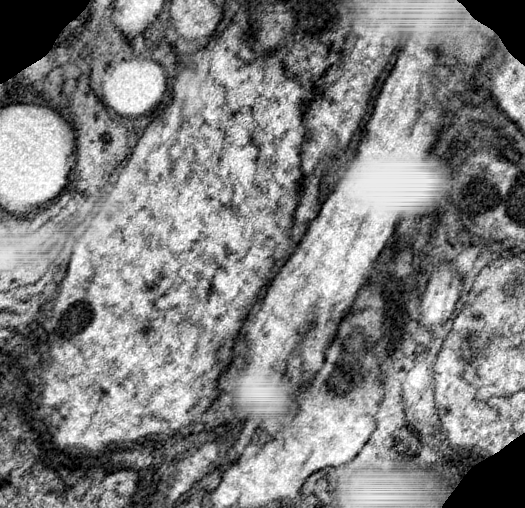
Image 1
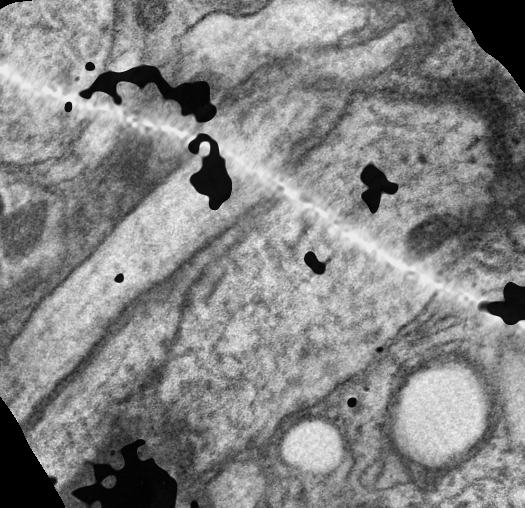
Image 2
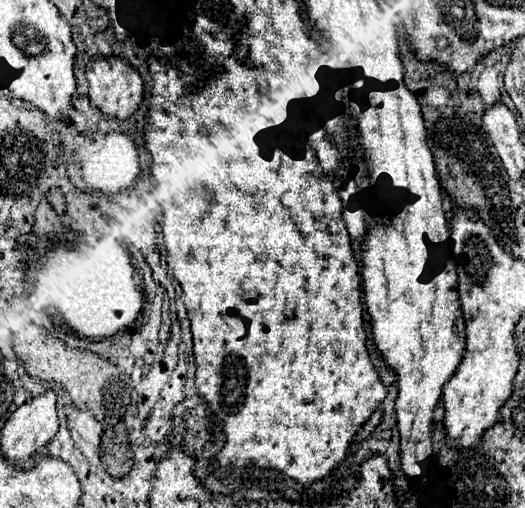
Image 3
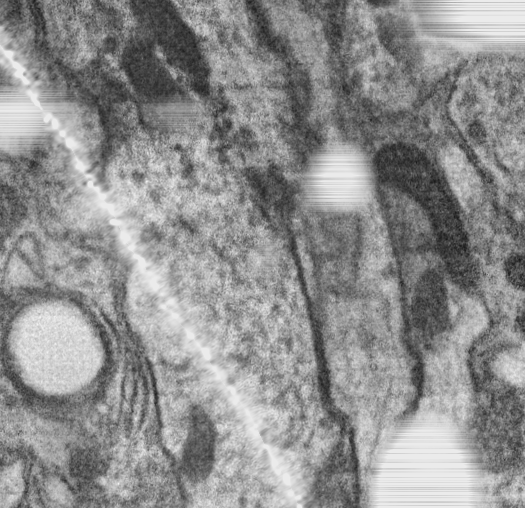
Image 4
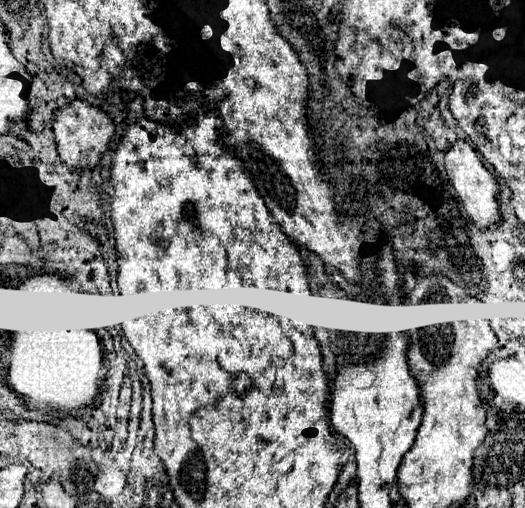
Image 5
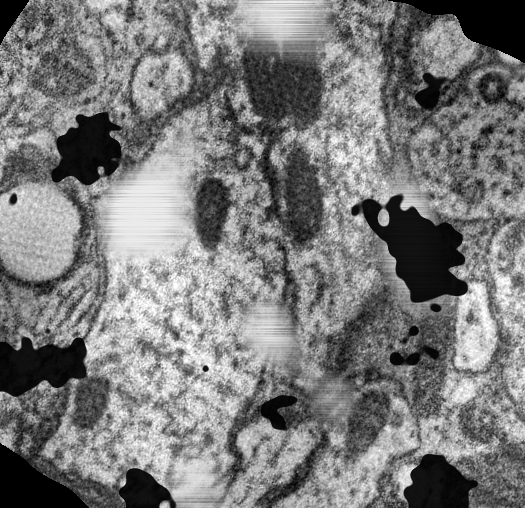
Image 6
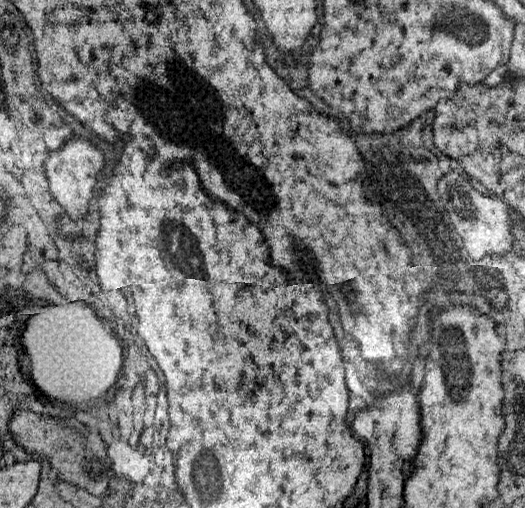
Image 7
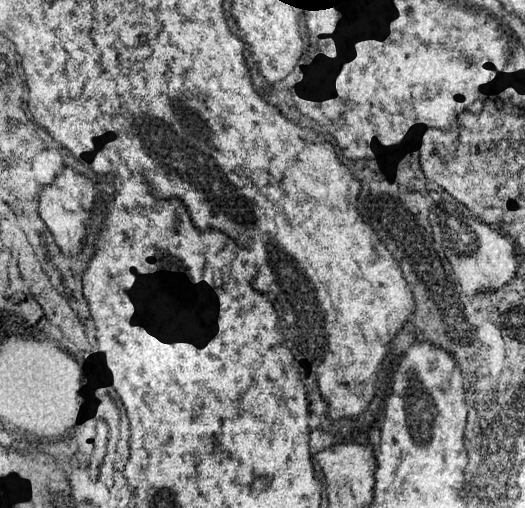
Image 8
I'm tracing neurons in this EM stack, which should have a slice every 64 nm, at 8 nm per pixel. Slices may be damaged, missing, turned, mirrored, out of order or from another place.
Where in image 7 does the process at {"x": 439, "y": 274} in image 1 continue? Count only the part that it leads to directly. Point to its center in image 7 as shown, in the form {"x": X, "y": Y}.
{"x": 484, "y": 223}

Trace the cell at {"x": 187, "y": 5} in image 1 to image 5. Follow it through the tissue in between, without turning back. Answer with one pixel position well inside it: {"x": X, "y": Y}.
{"x": 84, "y": 132}

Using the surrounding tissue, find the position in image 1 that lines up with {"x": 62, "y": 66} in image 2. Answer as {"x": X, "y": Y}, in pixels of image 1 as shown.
{"x": 474, "y": 365}

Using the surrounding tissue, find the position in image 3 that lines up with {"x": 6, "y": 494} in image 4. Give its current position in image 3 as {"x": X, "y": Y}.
{"x": 39, "y": 432}

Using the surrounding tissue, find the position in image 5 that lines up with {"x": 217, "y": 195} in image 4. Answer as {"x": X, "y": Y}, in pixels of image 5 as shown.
{"x": 221, "y": 182}

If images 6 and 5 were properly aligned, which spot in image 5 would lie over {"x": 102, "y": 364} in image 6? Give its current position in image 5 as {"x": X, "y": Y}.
{"x": 184, "y": 450}

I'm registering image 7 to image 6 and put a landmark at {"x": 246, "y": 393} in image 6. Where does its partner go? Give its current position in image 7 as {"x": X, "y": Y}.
{"x": 336, "y": 379}

